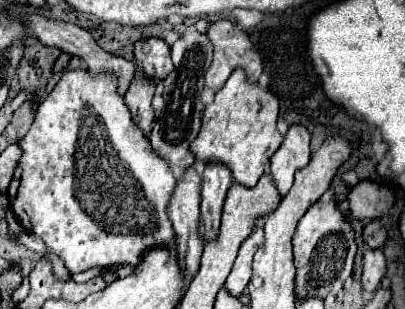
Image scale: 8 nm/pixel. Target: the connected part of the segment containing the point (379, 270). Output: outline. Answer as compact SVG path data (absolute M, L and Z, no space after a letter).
M368 249L364 253L364 273L362 273L362 287L374 293L380 287L382 277L386 275L386 257L380 249Z

